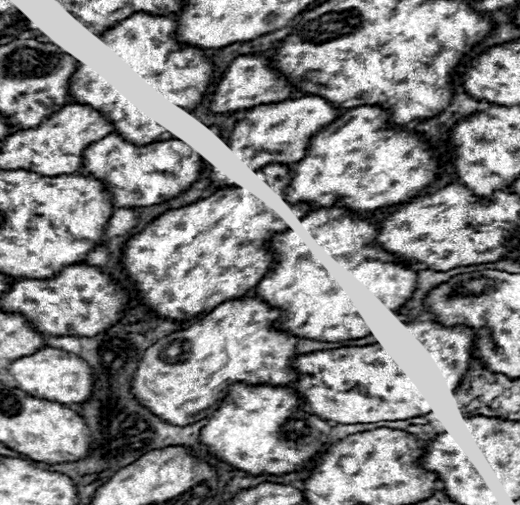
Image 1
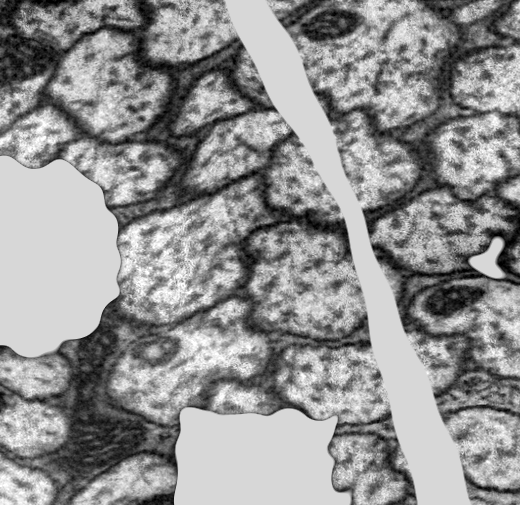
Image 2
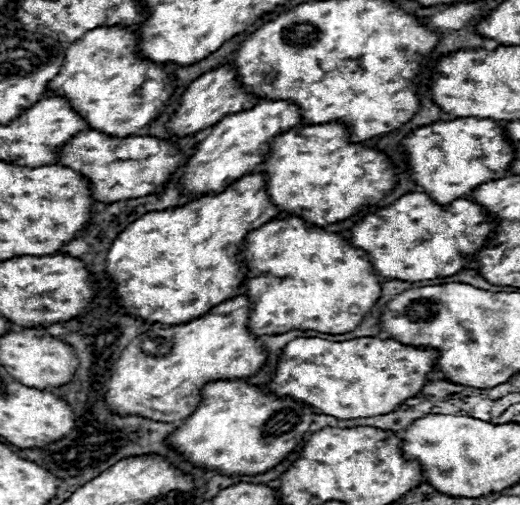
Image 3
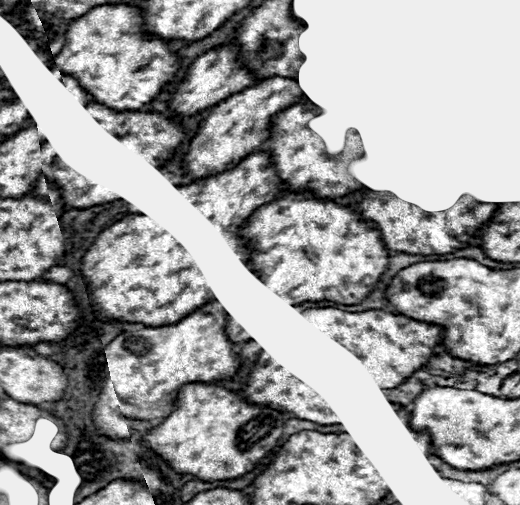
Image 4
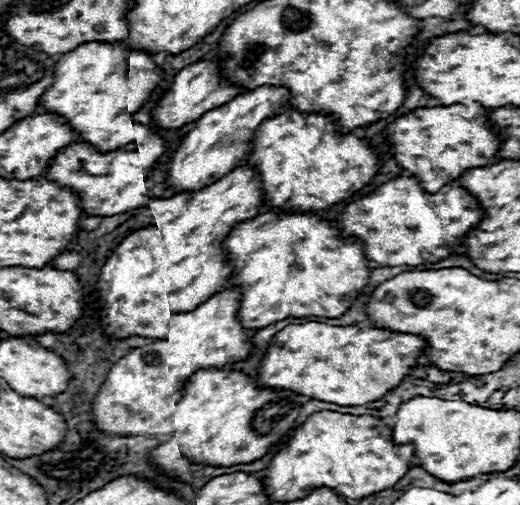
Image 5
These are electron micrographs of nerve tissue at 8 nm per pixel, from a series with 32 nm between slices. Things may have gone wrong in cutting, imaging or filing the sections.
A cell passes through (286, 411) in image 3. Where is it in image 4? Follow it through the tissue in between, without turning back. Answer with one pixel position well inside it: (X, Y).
(215, 434)

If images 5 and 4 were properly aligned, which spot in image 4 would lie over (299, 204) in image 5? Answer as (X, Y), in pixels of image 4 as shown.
(314, 191)

